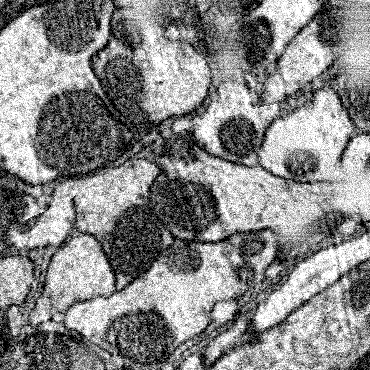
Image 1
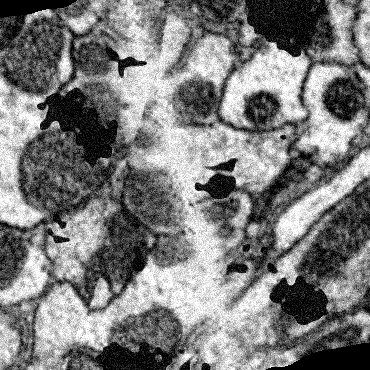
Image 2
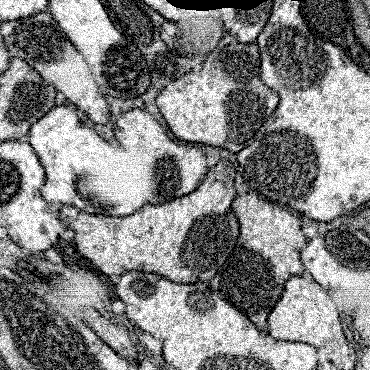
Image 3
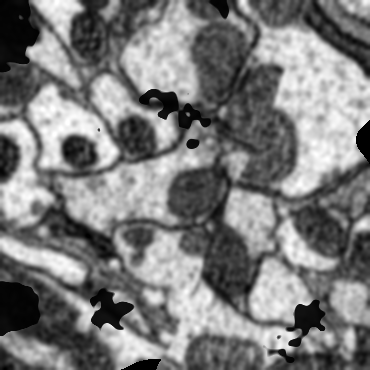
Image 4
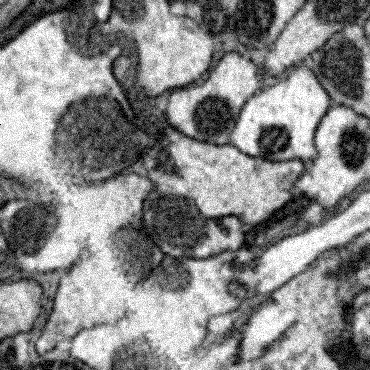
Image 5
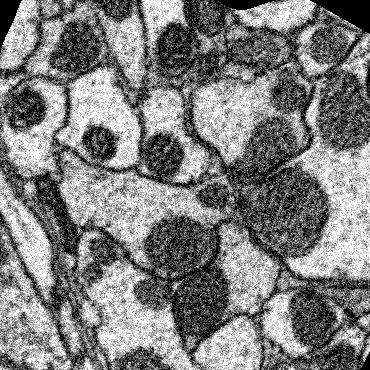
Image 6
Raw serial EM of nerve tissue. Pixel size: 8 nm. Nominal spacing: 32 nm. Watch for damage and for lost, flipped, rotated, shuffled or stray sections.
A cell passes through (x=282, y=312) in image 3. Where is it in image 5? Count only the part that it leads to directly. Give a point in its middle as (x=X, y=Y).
(x=87, y=297)

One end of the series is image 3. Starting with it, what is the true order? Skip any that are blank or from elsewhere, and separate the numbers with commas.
3, 4, 2, 6, 1, 5

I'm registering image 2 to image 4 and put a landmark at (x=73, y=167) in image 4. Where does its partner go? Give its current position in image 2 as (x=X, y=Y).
(x=270, y=122)

